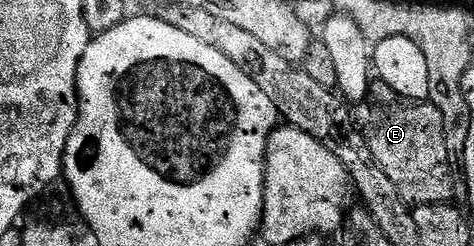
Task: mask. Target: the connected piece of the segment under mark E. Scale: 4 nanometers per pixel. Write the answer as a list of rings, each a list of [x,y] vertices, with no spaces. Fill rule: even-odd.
[[[382,82],[372,83],[370,95],[373,97],[371,121],[365,127],[365,135],[377,166],[397,186],[401,198],[410,206],[448,203],[455,195],[455,181],[451,177],[451,155],[445,142],[441,110],[430,102],[398,96]]]

